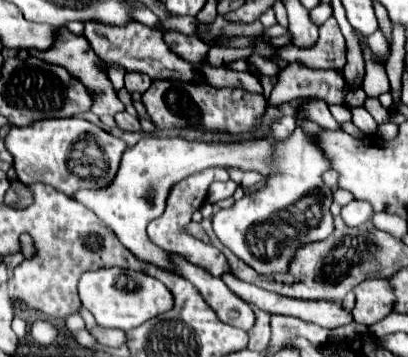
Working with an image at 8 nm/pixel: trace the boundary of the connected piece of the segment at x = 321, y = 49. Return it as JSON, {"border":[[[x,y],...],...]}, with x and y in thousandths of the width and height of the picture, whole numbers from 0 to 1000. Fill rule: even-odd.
{"border":[[[811,45],[794,67],[782,73],[782,106],[760,134],[730,134],[706,123],[686,140],[686,168],[735,174],[755,190],[819,190],[838,196],[848,179],[848,134],[843,101],[824,53]]]}

